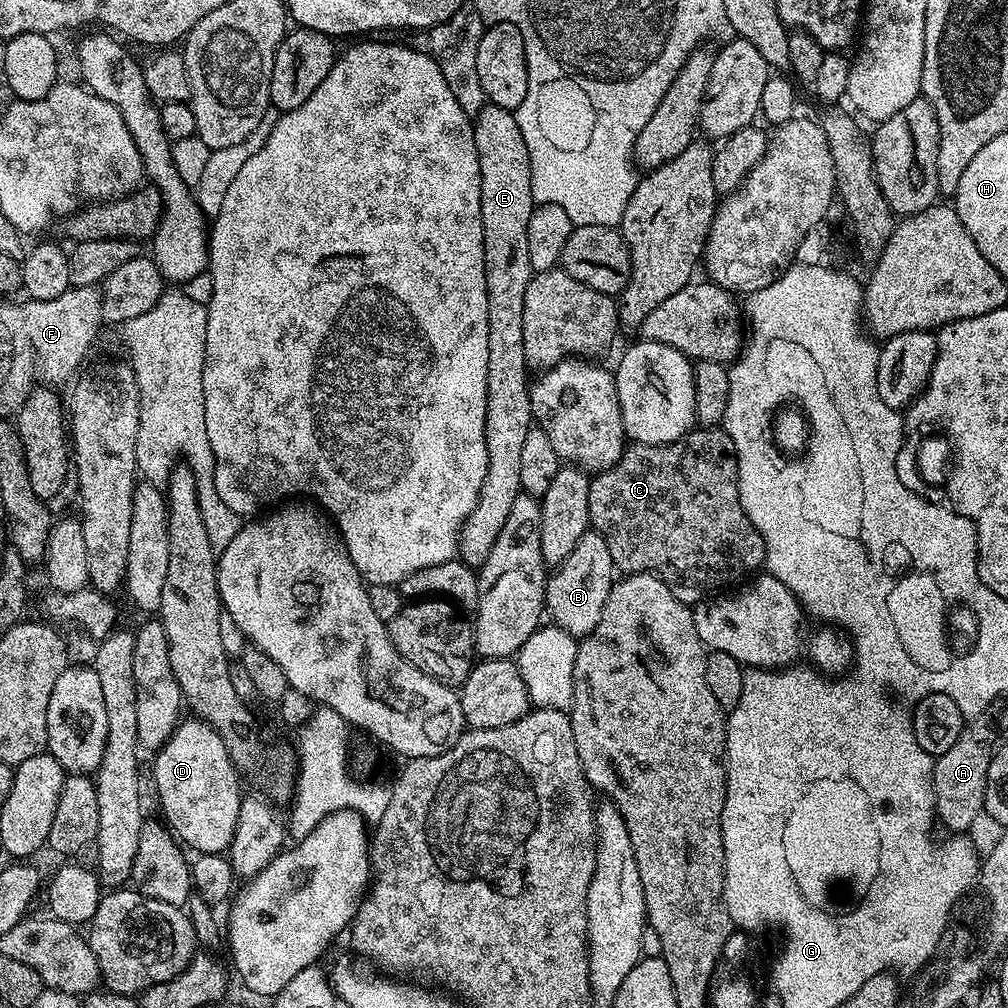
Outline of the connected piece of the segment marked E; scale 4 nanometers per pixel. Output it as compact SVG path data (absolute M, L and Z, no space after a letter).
M485 103L474 117L474 141L480 167L482 190L482 234L486 274L486 322L490 326L490 359L486 362L486 450L488 469L474 510L460 531L459 559L479 566L486 562L490 546L502 531L510 506L522 490L522 442L534 426L530 406L530 369L526 362L526 342L522 342L522 309L526 286L533 278L526 226L530 226L532 171L526 138L518 130L515 111Z

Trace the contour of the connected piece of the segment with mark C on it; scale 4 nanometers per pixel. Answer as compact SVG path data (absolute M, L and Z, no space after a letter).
M693 427L682 438L678 438L669 444L638 444L629 443L625 447L622 458L614 466L610 466L605 472L597 472L590 479L590 518L588 519L591 531L602 534L606 538L606 550L610 550L612 567L617 573L631 574L634 572L651 572L658 577L678 598L678 602L693 606L699 604L709 594L715 593L715 588L724 588L727 584L743 581L747 572L755 573L764 562L764 543L762 534L750 522L750 518L744 513L744 507L738 494L738 470L736 469L736 455L734 454L734 442L730 442L730 434L724 432L723 427L702 428Z

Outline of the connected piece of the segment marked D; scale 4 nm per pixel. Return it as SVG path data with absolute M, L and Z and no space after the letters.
M181 719L174 734L155 753L156 796L164 811L163 821L177 841L193 853L227 853L232 846L242 799L241 773L228 757L217 732L204 720Z

